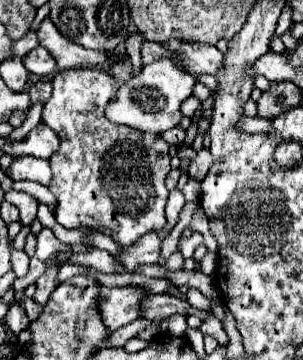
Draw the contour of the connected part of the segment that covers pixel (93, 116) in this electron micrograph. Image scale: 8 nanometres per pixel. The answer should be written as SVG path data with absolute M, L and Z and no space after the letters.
M70 69L66 73L58 73L54 75L54 91L44 105L42 121L60 137L60 149L56 151L56 155L50 157L54 177L48 185L58 201L56 221L66 229L98 229L122 247L128 247L136 243L144 233L150 233L152 229L162 229L166 225L164 207L168 201L168 189L164 185L164 179L170 171L170 155L168 143L160 135L138 133L136 129L110 123L104 117L108 99L112 99L118 89L120 85L106 71Z

